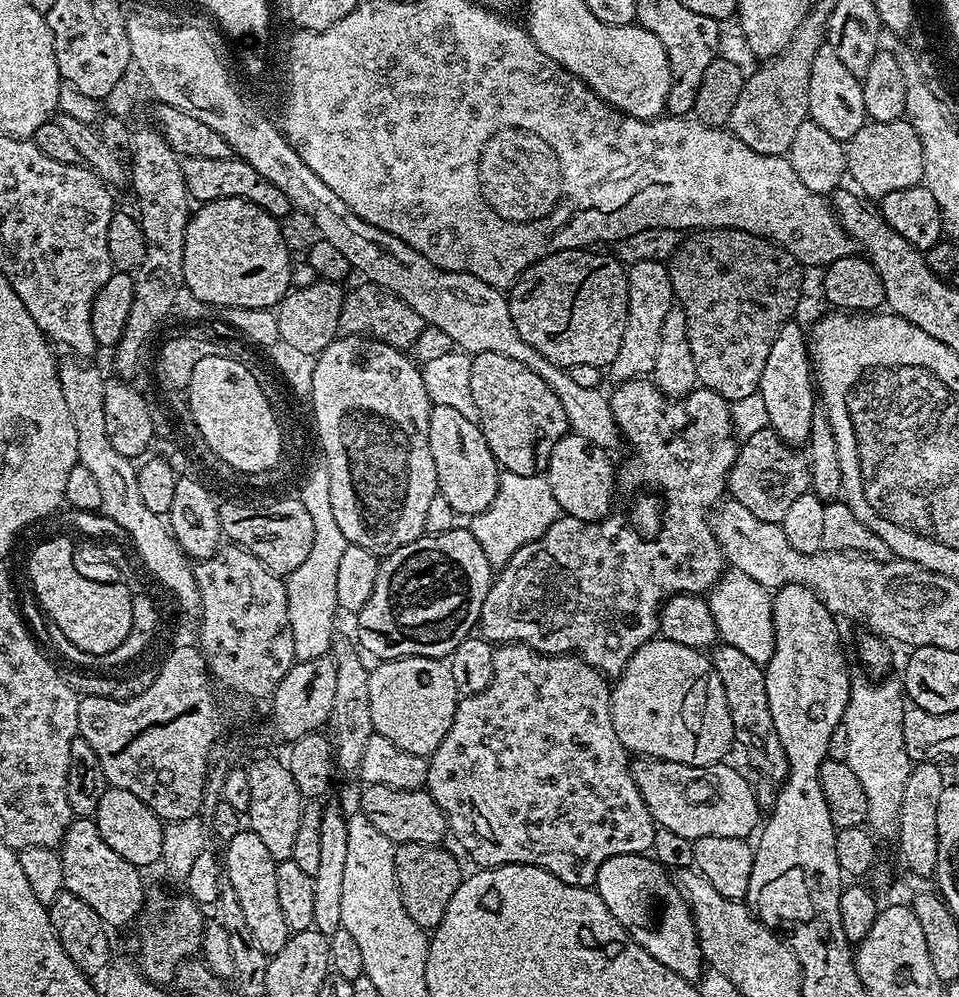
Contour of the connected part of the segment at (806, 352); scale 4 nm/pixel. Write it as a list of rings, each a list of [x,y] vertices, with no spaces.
[[[796,322],[783,324],[778,330],[774,338],[774,346],[770,346],[770,354],[766,358],[766,367],[762,370],[758,395],[762,398],[762,402],[766,402],[768,427],[775,430],[778,438],[782,438],[787,444],[793,446],[807,445],[812,419],[818,410],[818,392],[814,387],[814,368],[810,363],[810,346],[806,341],[806,332],[805,329],[803,332]]]

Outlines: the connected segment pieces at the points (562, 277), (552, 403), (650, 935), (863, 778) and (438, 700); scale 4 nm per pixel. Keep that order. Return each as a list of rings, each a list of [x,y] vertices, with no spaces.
[[[567,248],[549,256],[543,256],[537,264],[532,264],[516,279],[516,283],[507,289],[506,295],[510,306],[510,318],[514,318],[514,330],[518,330],[518,334],[522,334],[522,342],[526,342],[526,346],[532,346],[534,350],[538,350],[538,354],[542,354],[542,358],[554,362],[558,367],[567,370],[574,366],[598,366],[604,370],[617,357],[622,345],[622,336],[626,331],[627,271],[625,265],[621,264],[615,255],[603,256],[600,250],[589,250],[588,248]]]
[[[477,352],[470,366],[470,389],[478,410],[478,423],[505,472],[523,476],[539,476],[547,469],[550,454],[563,436],[569,435],[568,418],[558,394],[530,366],[506,358],[506,354]]]
[[[622,854],[602,862],[594,890],[600,895],[602,902],[606,902],[610,914],[614,914],[618,922],[622,922],[624,929],[636,939],[638,946],[646,950],[646,954],[662,962],[666,970],[674,970],[674,974],[678,974],[683,980],[699,981],[706,968],[704,955],[696,937],[696,927],[692,925],[692,911],[688,909],[688,900],[670,875],[669,869],[663,868],[648,854]]]
[[[852,676],[852,693],[842,723],[846,726],[848,765],[854,770],[858,782],[862,782],[862,790],[866,790],[867,823],[873,833],[881,834],[887,828],[888,831],[895,829],[898,810],[902,806],[902,790],[906,790],[906,778],[914,762],[906,754],[902,742],[906,693],[901,681],[864,676]]]
[[[404,656],[375,666],[370,671],[370,718],[375,735],[390,738],[394,746],[410,754],[431,756],[454,722],[458,699],[447,663],[430,656]]]

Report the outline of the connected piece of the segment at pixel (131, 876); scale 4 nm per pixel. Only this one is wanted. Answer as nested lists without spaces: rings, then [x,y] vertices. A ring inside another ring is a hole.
[[[76,818],[64,832],[64,839],[58,845],[62,862],[62,878],[67,892],[74,894],[86,906],[94,909],[100,921],[109,929],[120,928],[141,915],[145,907],[144,880],[141,869],[136,868],[122,854],[110,850],[98,834],[95,819]]]

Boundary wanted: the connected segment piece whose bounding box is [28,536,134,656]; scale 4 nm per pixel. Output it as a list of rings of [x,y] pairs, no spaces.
[[[56,536],[53,540],[44,540],[28,556],[28,580],[32,583],[32,592],[38,603],[44,607],[44,612],[51,624],[58,626],[58,630],[78,650],[86,654],[101,656],[110,654],[110,650],[118,650],[122,642],[130,634],[132,625],[132,597],[133,589],[125,584],[107,584],[106,582],[92,581],[84,578],[74,566],[71,551],[73,541],[64,536]]]

